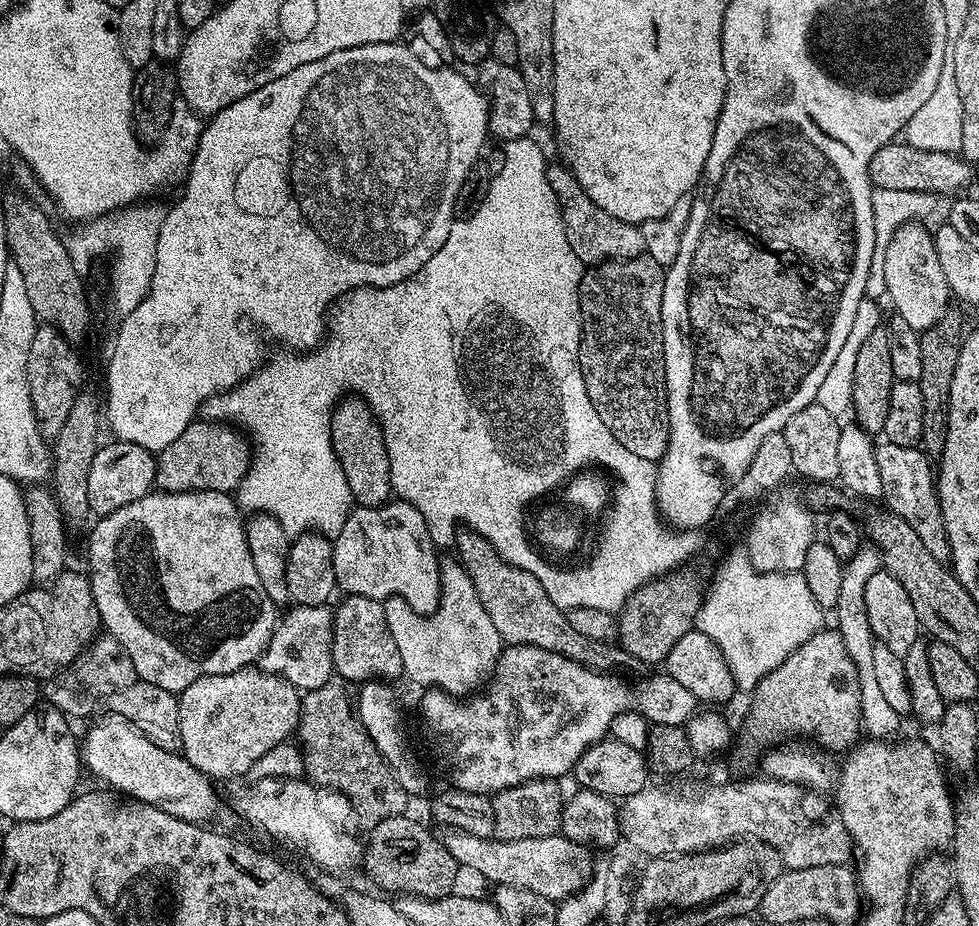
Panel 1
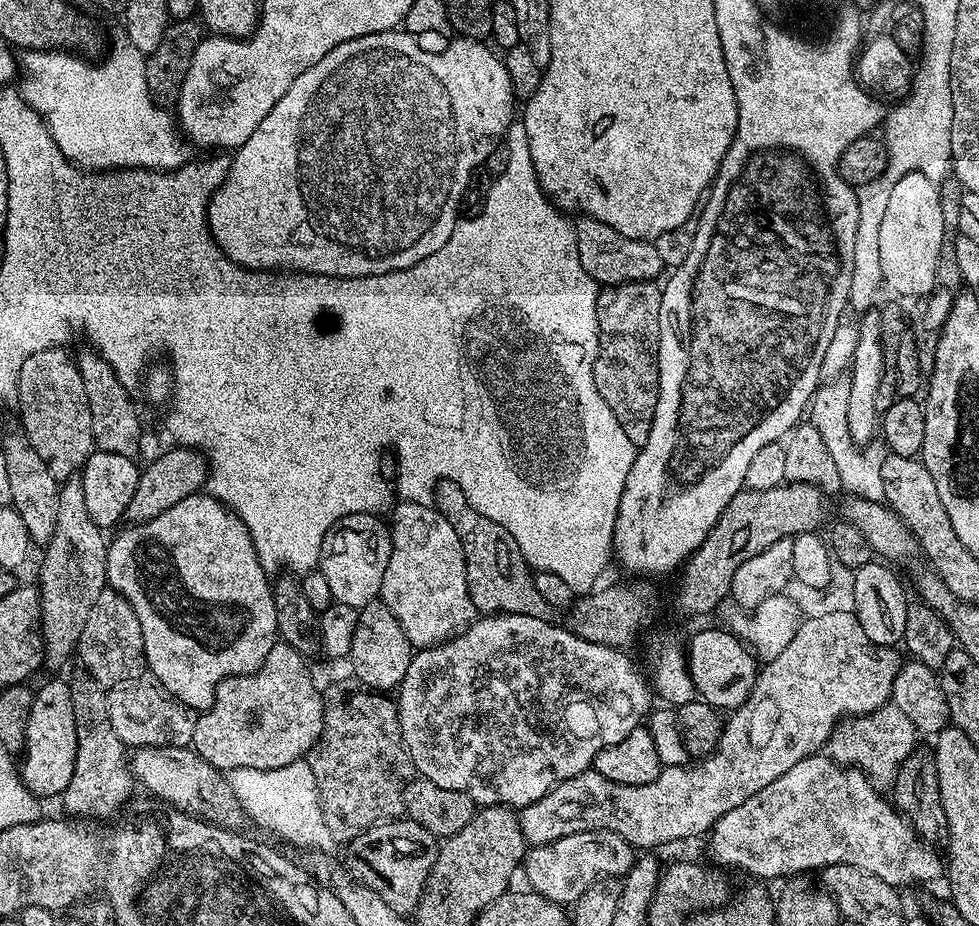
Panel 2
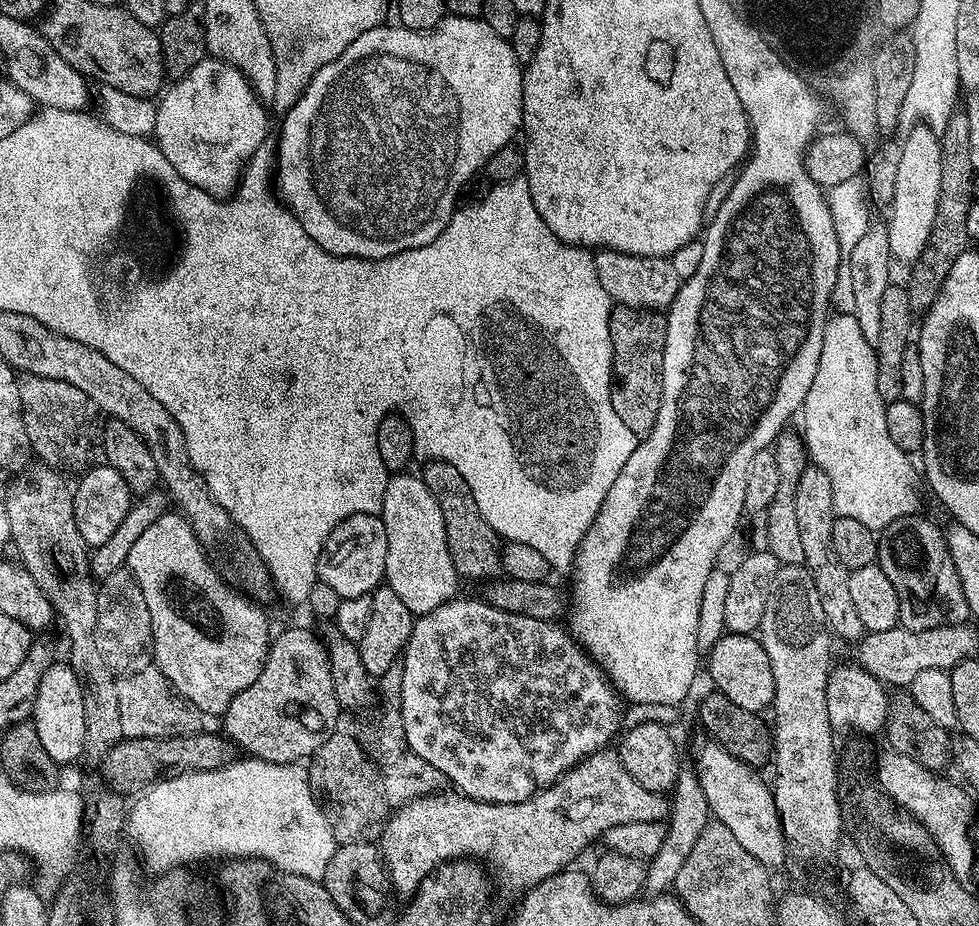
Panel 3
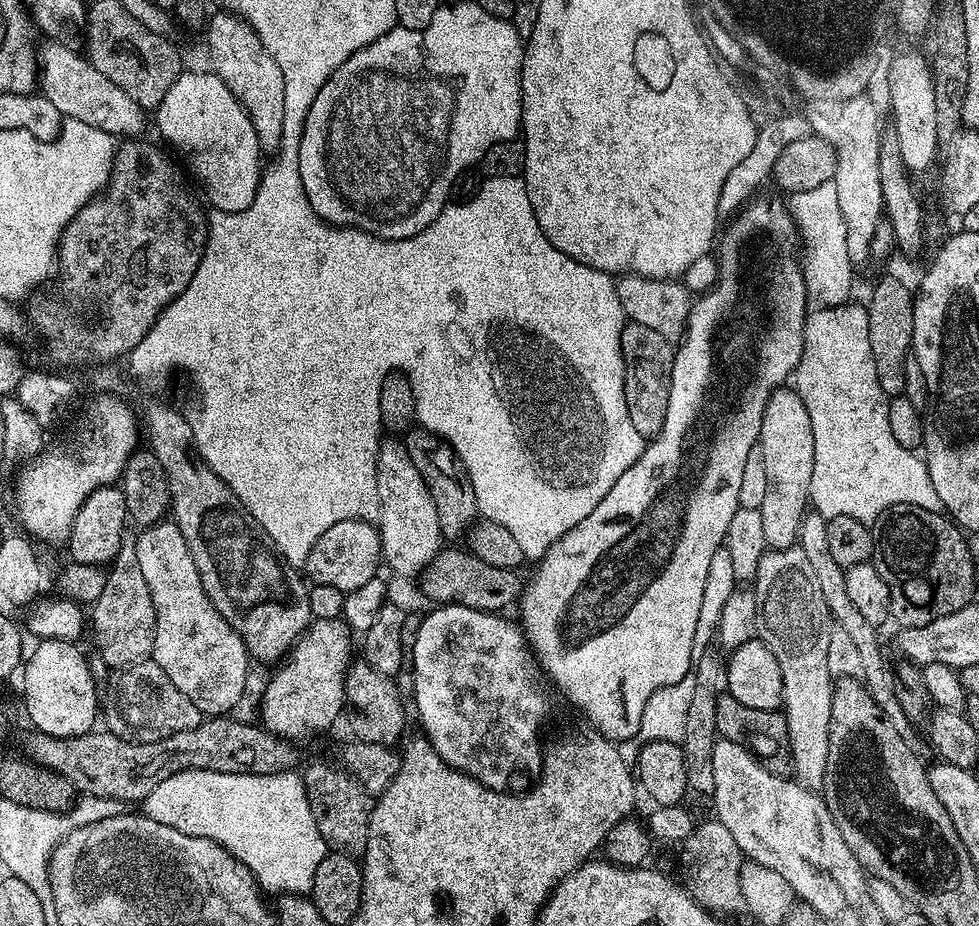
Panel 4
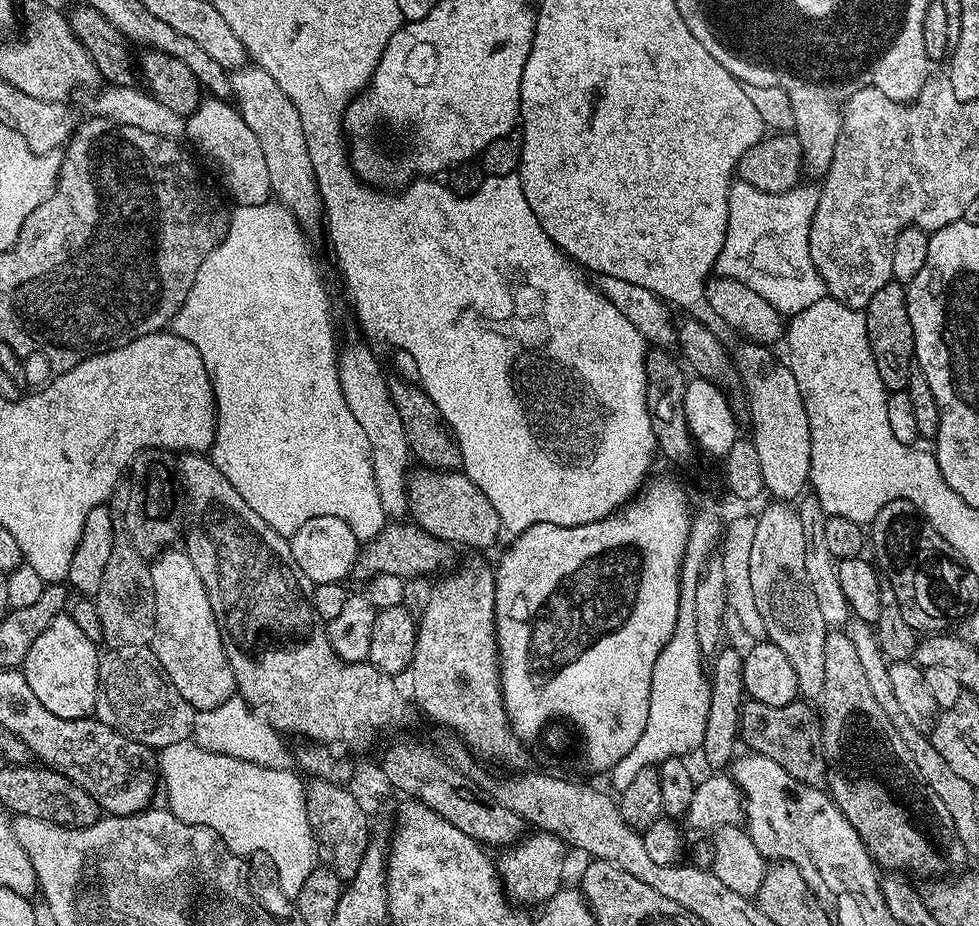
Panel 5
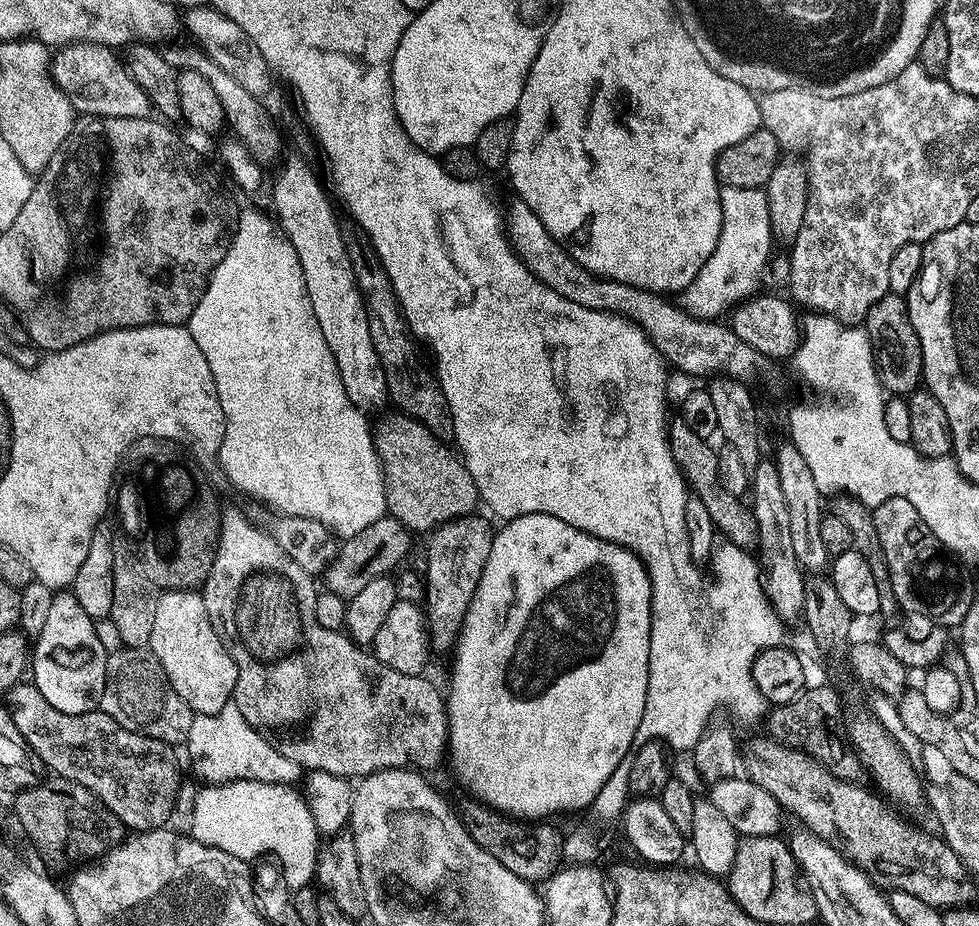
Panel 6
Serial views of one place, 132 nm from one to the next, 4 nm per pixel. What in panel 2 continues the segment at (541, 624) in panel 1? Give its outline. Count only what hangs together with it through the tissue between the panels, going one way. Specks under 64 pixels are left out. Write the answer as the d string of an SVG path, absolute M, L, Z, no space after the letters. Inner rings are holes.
M452 480L440 481L438 501L434 507L436 511L442 513L446 522L450 522L450 526L454 526L454 534L458 534L458 542L462 542L462 554L466 562L466 582L477 613L505 612L530 618L549 619L550 609L546 598L538 594L533 569L524 561L522 550L518 550L518 542L514 542L510 530L478 514L478 510L470 506L466 494L462 494L462 490Z

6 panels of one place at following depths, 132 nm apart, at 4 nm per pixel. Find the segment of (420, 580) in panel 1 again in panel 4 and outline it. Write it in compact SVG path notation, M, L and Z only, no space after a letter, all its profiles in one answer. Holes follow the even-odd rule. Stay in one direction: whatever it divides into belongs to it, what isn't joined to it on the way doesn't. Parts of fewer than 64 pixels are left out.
M347 520L346 522L334 522L326 534L314 542L310 554L306 558L303 571L312 584L322 586L338 586L338 590L350 593L358 590L370 582L370 578L378 575L378 569L382 564L380 551L380 534L375 523L367 520Z

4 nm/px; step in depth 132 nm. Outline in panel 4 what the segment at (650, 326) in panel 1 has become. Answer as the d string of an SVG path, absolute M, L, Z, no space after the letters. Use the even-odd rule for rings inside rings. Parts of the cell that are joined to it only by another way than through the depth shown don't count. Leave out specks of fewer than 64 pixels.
M628 322L620 335L620 349L624 359L624 393L630 422L634 422L638 434L654 438L662 430L666 422L666 406L670 406L670 378L676 348L673 341L662 338L662 334L650 330L650 326Z

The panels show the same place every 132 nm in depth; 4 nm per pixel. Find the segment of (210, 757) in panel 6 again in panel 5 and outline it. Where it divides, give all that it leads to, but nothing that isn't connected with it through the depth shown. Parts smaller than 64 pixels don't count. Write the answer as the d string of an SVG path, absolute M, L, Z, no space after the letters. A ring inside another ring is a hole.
M234 694L220 707L210 710L198 710L195 714L192 738L200 748L208 752L254 762L268 769L286 769L295 767L293 751L282 742L283 737L275 728L269 726L259 715L253 712L242 697Z

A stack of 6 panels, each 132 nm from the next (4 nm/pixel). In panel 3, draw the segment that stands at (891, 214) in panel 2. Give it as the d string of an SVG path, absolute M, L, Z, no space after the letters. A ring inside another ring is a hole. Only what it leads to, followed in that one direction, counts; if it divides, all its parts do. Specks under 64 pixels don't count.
M916 126L909 132L912 133L905 138L900 156L895 157L894 186L890 193L892 217L886 220L890 250L905 266L915 264L928 244L942 190L942 154L937 133L927 126Z

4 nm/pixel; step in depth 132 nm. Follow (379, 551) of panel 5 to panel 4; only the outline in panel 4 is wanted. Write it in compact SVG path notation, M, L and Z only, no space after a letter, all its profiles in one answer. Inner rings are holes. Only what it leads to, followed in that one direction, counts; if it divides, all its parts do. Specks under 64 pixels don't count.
M444 546L436 556L423 568L418 577L420 592L433 605L457 604L467 608L477 608L483 612L499 613L517 603L522 592L522 580L511 568L490 566L490 562L482 562L473 552L460 546Z

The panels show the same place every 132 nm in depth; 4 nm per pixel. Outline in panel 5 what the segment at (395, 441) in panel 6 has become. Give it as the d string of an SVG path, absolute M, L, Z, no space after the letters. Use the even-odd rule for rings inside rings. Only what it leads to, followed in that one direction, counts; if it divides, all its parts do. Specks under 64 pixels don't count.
M417 467L408 478L408 511L411 523L417 524L422 530L426 530L434 538L444 540L450 546L465 544L468 550L484 550L488 548L502 533L502 525L498 518L498 510L490 506L490 498L474 486L471 478L460 470L437 470L435 468Z

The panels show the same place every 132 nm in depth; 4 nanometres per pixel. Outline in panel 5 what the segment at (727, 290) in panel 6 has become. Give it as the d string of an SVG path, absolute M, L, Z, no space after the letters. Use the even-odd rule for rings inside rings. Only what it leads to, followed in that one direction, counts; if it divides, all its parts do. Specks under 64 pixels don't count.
M743 182L728 189L728 229L718 261L719 275L743 280L782 314L806 310L826 296L810 258L810 226L820 197L819 187L812 184L804 182L782 194L766 194Z

